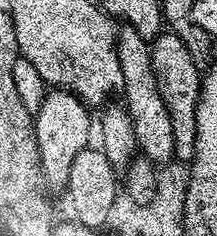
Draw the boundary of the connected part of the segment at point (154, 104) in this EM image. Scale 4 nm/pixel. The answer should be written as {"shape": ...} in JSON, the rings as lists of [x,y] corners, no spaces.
{"shape":[[[120,25],[115,35],[115,51],[123,77],[121,98],[129,112],[129,120],[133,120],[138,153],[154,164],[170,163],[175,158],[173,128],[169,125],[169,112],[165,108],[165,100],[161,100],[161,92],[157,92],[148,39],[142,38],[131,26]]]}

